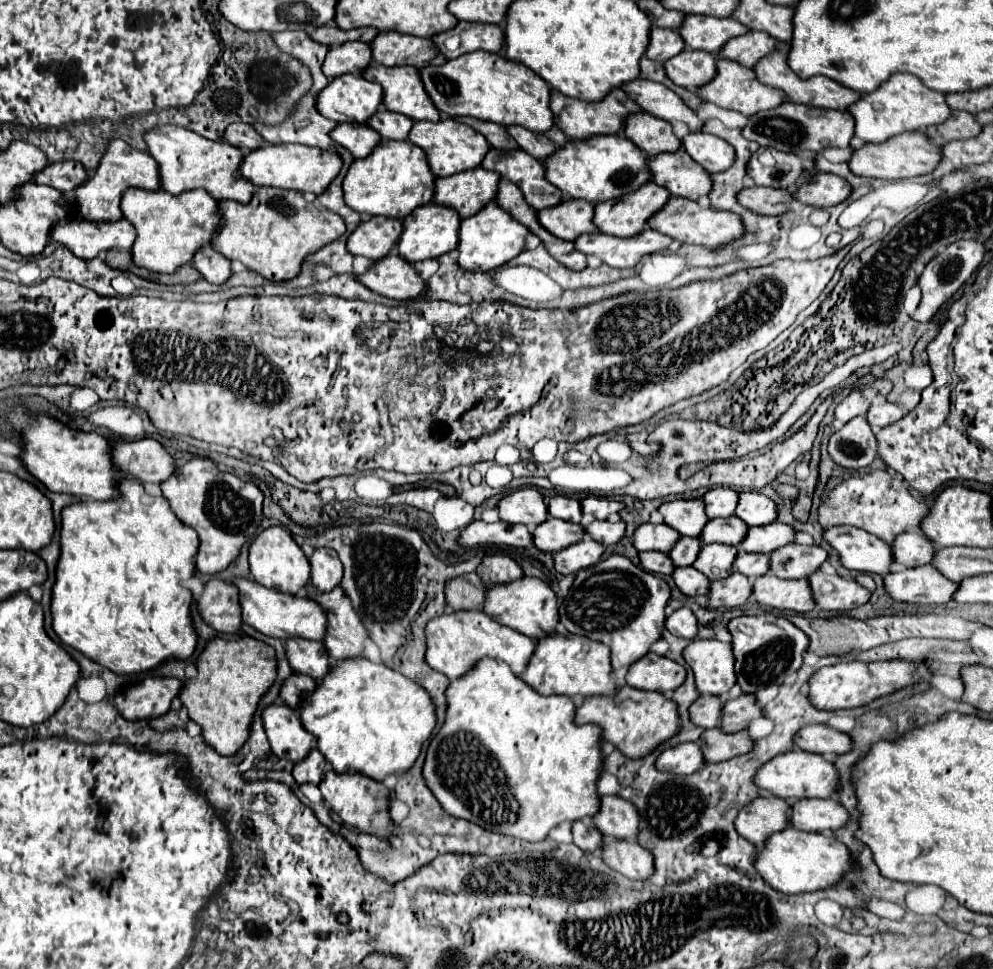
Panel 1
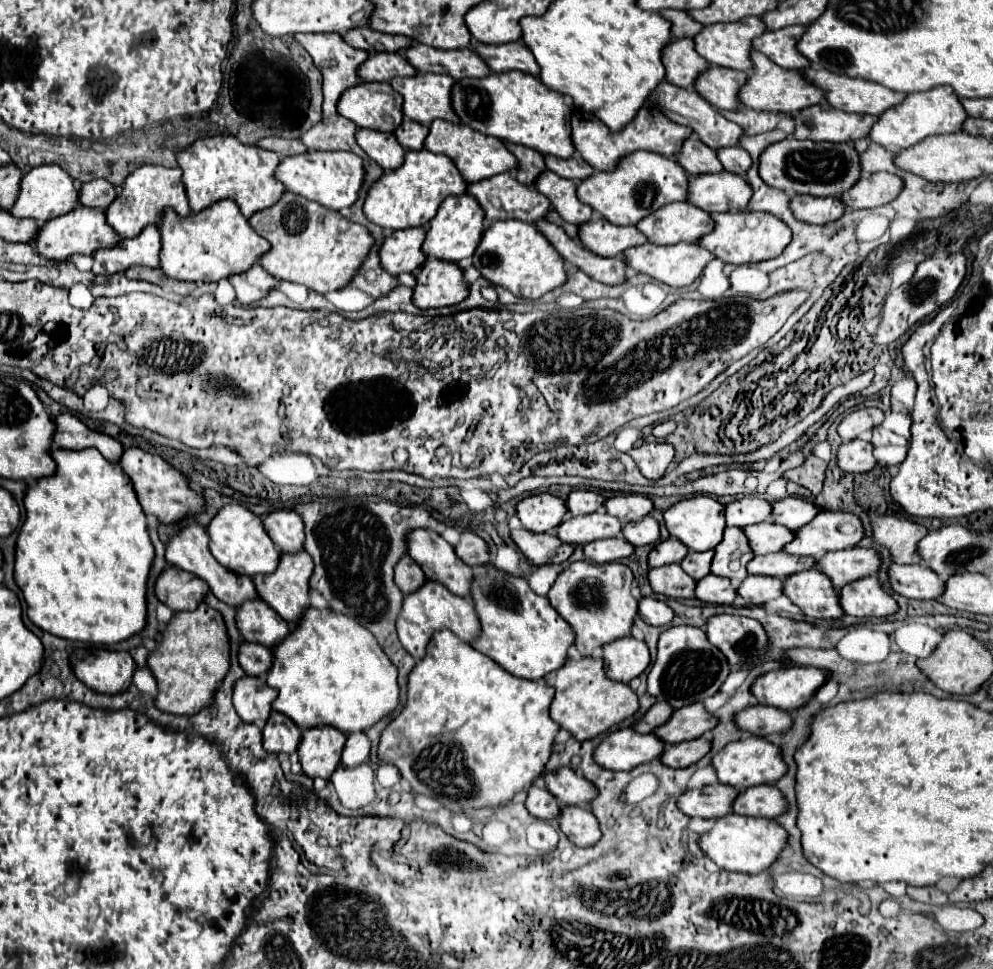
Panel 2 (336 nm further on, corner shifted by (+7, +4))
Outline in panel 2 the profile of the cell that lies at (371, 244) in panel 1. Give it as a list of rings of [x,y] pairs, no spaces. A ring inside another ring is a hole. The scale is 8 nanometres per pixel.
[[[425,228],[397,230],[395,234],[387,236],[381,246],[381,266],[393,276],[399,276],[403,272],[417,272],[427,260],[421,250],[423,240]]]

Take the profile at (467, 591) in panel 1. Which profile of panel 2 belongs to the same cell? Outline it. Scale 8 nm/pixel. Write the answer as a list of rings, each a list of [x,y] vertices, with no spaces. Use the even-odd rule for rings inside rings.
[[[409,556],[401,558],[393,570],[395,570],[393,572],[395,574],[395,584],[399,586],[399,590],[403,594],[411,594],[421,584],[425,584],[425,574],[421,572],[421,568]]]

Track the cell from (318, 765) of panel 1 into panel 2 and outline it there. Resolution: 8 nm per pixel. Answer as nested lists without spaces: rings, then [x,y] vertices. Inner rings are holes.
[[[273,710],[263,728],[263,748],[275,754],[279,752],[293,754],[299,742],[301,742],[301,728],[293,724],[289,718],[285,718],[285,714],[277,714]]]

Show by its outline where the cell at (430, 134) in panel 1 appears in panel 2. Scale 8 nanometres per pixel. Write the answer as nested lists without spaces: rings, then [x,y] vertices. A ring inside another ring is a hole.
[[[435,120],[431,124],[431,132],[425,140],[425,148],[429,152],[449,156],[457,164],[461,176],[469,184],[491,178],[497,172],[511,172],[519,166],[517,158],[507,150],[507,146],[499,138],[489,138],[489,136],[483,136],[483,134],[477,134],[477,130],[473,130],[465,124],[451,124],[451,122],[445,122],[445,120]]]

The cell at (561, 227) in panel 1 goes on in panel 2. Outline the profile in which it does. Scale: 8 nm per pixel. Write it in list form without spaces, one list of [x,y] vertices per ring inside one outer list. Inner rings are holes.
[[[605,218],[581,224],[579,238],[587,250],[603,258],[623,254],[627,248],[647,242],[647,238],[635,226],[615,226]]]

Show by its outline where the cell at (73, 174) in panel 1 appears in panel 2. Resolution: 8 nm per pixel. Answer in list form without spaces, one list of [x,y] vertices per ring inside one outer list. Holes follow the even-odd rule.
[[[91,180],[91,182],[83,184],[83,188],[79,192],[79,200],[83,206],[99,208],[99,210],[107,210],[109,204],[113,202],[113,198],[117,198],[115,186],[107,180]]]

